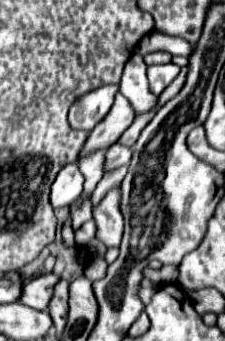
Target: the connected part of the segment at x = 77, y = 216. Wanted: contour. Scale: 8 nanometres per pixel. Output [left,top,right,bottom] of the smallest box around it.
[70,198,92,231]

